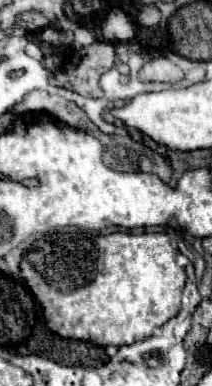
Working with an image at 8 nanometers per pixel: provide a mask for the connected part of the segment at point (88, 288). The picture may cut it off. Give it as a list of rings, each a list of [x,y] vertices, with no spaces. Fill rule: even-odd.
[[[114,232],[108,236],[48,234],[38,238],[20,264],[22,278],[44,310],[46,324],[62,338],[86,340],[98,346],[128,346],[152,336],[154,328],[166,324],[180,310],[180,292],[186,282],[184,268],[176,264],[178,244],[166,234]]]

